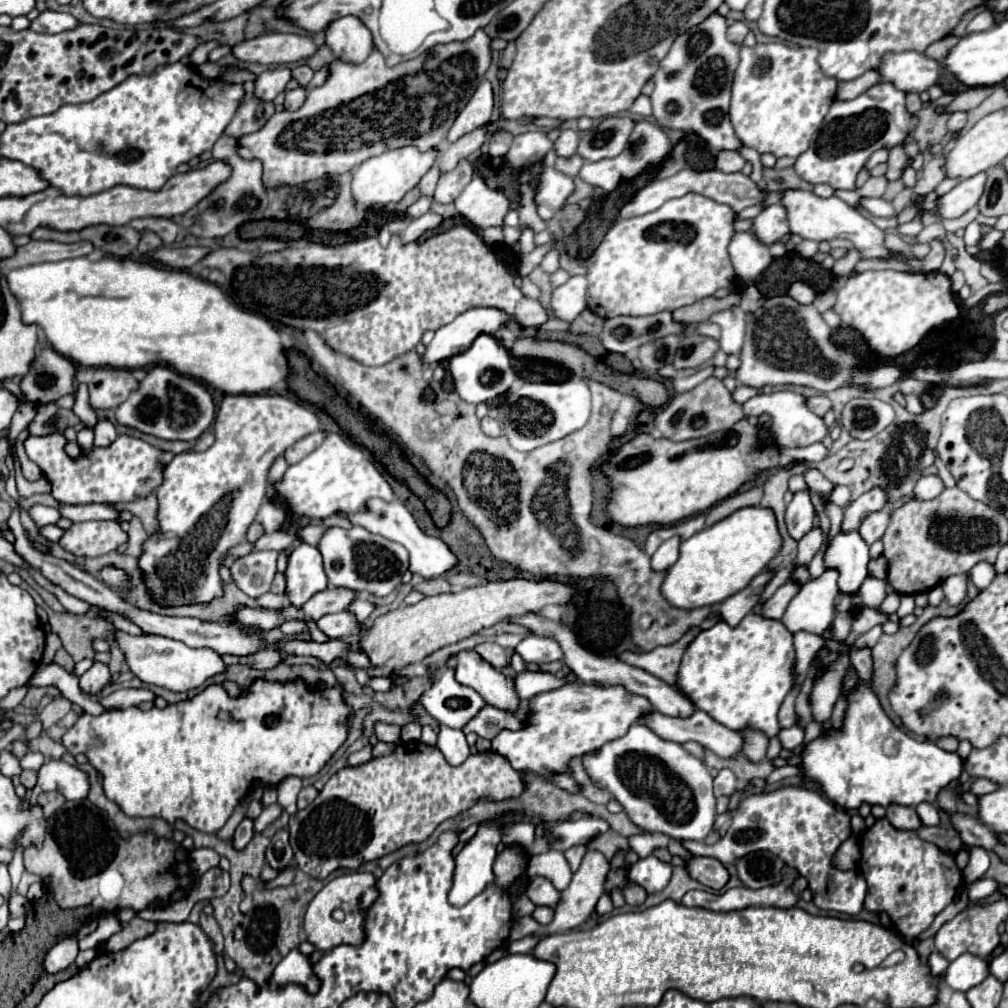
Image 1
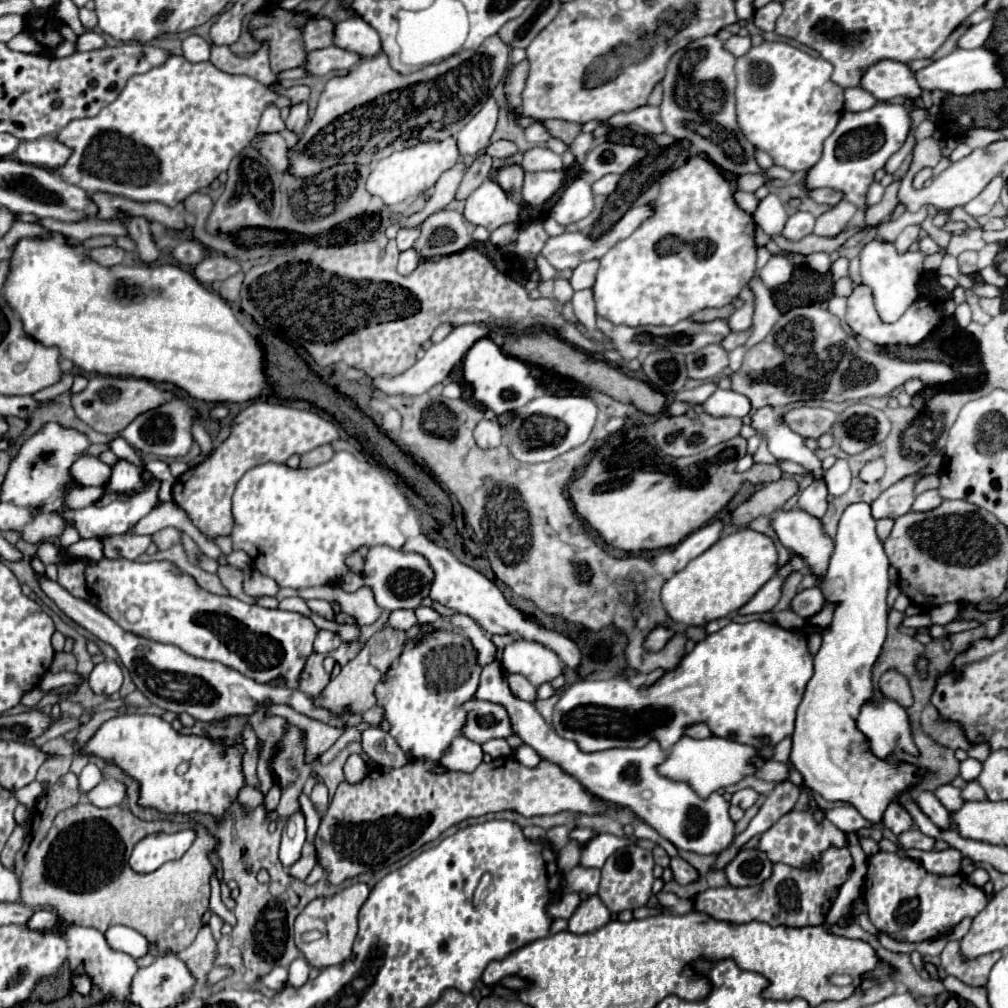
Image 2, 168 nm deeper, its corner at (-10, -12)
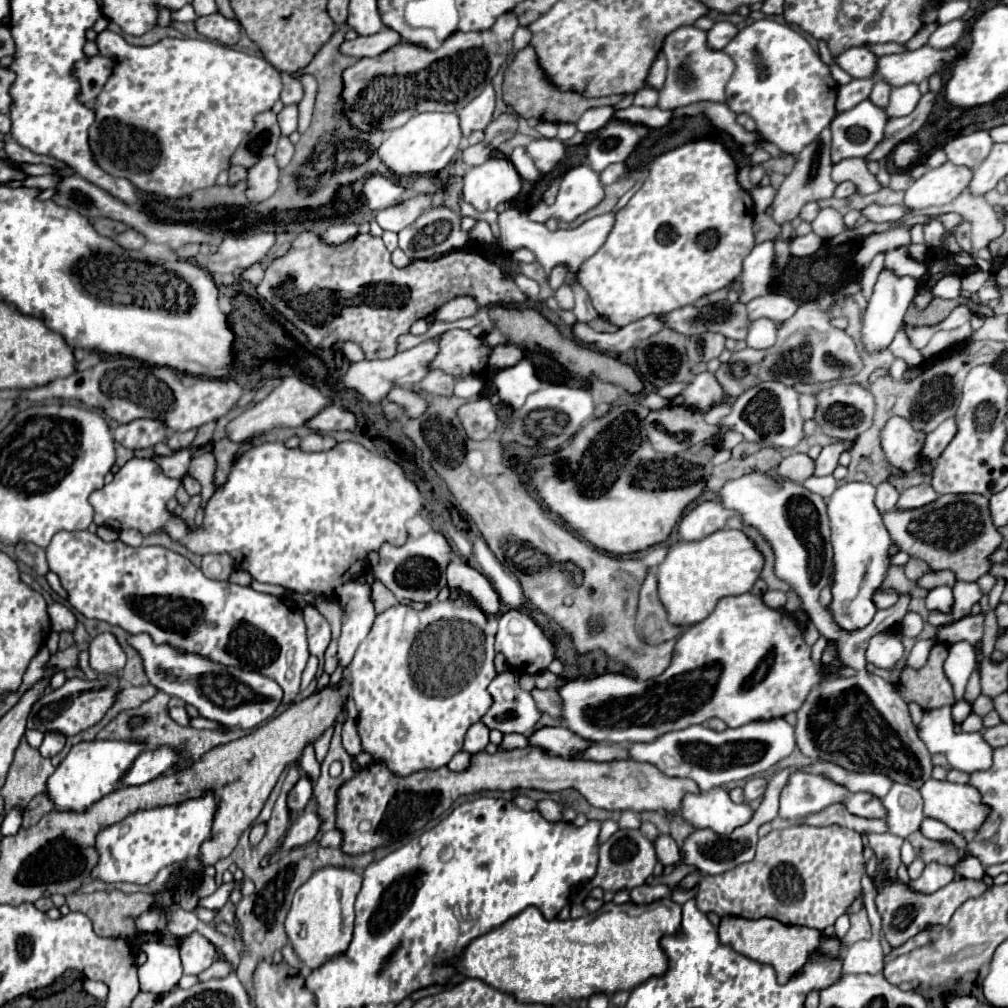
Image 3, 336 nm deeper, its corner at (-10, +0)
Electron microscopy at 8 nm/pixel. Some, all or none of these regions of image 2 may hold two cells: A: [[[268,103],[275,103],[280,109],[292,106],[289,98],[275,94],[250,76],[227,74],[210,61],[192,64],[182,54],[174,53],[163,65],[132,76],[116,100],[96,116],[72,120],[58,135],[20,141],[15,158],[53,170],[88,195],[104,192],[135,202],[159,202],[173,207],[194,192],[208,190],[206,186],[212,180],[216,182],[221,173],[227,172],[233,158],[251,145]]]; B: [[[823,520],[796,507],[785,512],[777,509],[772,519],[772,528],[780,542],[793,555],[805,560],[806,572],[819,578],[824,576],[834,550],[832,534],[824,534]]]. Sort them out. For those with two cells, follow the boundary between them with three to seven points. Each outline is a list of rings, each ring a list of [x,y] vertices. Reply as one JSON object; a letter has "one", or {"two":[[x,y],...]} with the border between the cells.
{"A":{"two":[[56,135],[55,137],[70,149],[70,154],[63,163],[52,169]]},"B":"one"}

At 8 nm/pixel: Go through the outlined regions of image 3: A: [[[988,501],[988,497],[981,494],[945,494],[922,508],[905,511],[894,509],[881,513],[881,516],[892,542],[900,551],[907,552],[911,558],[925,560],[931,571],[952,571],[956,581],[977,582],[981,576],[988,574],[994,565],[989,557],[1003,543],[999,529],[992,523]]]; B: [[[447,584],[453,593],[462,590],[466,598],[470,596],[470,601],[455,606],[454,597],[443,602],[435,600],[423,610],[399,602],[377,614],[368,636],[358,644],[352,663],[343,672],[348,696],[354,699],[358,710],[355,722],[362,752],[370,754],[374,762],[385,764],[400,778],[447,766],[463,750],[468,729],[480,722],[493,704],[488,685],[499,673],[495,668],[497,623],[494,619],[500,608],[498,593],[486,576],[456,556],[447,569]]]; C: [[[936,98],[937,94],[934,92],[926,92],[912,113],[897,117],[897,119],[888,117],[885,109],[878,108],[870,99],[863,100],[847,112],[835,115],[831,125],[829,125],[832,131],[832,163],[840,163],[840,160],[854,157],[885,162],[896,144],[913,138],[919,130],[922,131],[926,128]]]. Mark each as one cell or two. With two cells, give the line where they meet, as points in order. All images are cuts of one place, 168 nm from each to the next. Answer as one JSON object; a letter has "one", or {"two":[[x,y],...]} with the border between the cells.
{"A":"one","B":{"two":[[470,601],[473,601],[483,611],[493,616]]},"C":{"two":[[889,117],[883,127],[881,140],[865,157]]}}

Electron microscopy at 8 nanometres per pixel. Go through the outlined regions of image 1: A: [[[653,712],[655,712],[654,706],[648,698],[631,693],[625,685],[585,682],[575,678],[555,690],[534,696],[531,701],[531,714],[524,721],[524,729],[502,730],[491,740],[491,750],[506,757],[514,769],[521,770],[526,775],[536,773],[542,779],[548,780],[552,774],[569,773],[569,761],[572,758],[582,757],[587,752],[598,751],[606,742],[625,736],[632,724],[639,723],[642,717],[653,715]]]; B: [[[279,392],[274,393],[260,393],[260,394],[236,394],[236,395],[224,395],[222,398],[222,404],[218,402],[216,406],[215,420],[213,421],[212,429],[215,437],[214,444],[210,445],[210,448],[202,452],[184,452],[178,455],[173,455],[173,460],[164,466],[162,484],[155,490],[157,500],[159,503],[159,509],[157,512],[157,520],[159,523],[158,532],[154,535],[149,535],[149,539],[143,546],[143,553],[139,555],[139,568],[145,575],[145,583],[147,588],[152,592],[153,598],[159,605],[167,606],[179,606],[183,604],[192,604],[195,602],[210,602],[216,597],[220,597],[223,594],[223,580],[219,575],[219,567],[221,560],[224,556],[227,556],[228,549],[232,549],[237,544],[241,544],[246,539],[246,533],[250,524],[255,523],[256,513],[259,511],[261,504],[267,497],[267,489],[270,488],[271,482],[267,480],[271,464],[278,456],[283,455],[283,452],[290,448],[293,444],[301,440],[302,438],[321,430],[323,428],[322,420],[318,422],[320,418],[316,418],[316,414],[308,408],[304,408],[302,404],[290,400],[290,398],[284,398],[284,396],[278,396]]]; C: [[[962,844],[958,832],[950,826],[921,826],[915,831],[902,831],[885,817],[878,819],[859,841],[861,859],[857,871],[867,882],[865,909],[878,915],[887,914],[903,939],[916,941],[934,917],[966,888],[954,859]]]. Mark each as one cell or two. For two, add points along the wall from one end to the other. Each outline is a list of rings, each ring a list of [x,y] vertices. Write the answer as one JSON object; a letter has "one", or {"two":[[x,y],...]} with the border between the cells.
{"A":"one","B":"one","C":{"two":[[915,830],[923,839],[935,843],[945,852],[953,855]]}}

